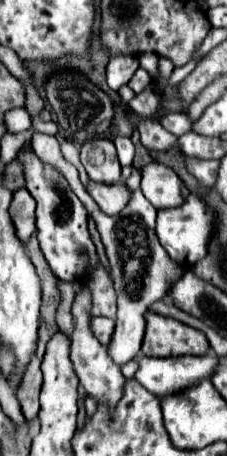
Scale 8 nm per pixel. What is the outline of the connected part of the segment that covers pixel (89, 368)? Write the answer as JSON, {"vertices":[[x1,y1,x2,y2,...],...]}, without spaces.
{"vertices":[[80,286,76,290,76,300,74,300,74,306,72,306,72,314,74,314,74,320,76,320,76,330,72,334,72,346,70,346,70,360,72,360,72,366,74,366,74,372,80,380,80,384,84,386,86,394,94,396,98,402,102,400,110,400,110,404,114,404,120,396,122,396,122,388,124,388,124,376,120,372,120,368,110,360,110,356,106,354,106,346,102,346,90,332,90,314,88,314,88,308,90,308,90,292,86,286]]}

